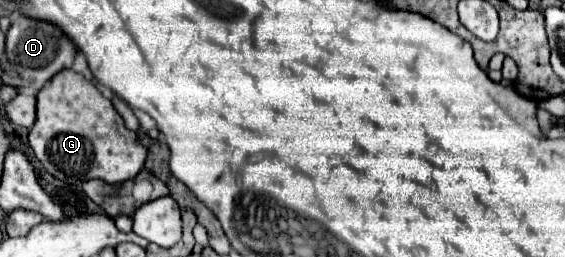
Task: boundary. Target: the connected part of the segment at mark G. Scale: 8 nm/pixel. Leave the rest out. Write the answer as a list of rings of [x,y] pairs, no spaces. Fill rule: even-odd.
[[[73,70],[57,72],[37,94],[37,122],[29,132],[29,144],[43,168],[61,182],[87,182],[99,178],[109,184],[119,184],[135,178],[147,158],[147,148],[139,142],[139,136],[135,132],[125,132],[123,118],[117,114],[111,100],[105,98],[91,80],[85,80],[83,74],[77,74]]]

